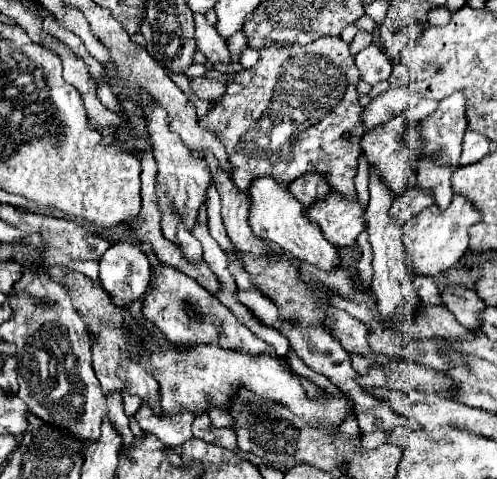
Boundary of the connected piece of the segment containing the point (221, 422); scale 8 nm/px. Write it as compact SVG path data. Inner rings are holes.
M210 405L208 407L208 417L212 419L214 427L233 428L234 419L230 417L230 413L220 407L220 405Z

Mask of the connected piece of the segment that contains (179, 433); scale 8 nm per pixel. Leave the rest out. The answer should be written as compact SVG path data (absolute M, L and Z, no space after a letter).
M140 405L136 419L142 431L156 435L168 447L178 447L192 439L190 427L194 423L194 415L188 415L188 411L178 411L176 415L152 415L148 407Z

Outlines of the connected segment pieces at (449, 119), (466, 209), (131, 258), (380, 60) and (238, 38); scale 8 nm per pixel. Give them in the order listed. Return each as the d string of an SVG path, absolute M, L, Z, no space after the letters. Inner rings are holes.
M454 93L438 103L438 109L420 121L418 133L426 139L424 157L444 149L444 159L458 167L458 159L462 153L462 135L468 127L466 119L466 103L464 95Z
M454 195L452 203L440 211L440 207L430 205L416 217L412 217L404 225L404 253L406 253L406 265L414 273L424 273L424 275L436 275L450 265L454 265L468 249L468 229L470 225L480 221L480 211L464 199L464 195Z
M116 243L100 259L100 281L116 305L130 305L150 283L150 263L136 245Z
M374 43L368 45L366 49L362 49L358 55L356 55L356 67L360 71L360 77L362 81L370 83L370 85L376 85L384 79L390 77L392 73L392 63L390 59L384 55L384 51L380 47L376 47Z
M240 29L240 31L236 31L232 37L230 37L230 57L232 57L232 61L234 63L238 63L238 51L242 51L244 47L246 47L246 39L244 39L244 29Z

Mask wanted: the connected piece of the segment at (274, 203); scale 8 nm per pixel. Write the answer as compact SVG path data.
M256 177L256 179L252 179L248 191L250 191L250 197L252 197L250 227L258 237L280 245L284 251L290 251L296 259L306 261L310 265L316 265L320 269L328 271L328 269L338 265L338 253L336 253L334 245L330 245L324 239L324 235L320 231L320 225L308 219L306 209L290 193L288 185L280 183L278 179L272 179L272 177Z

